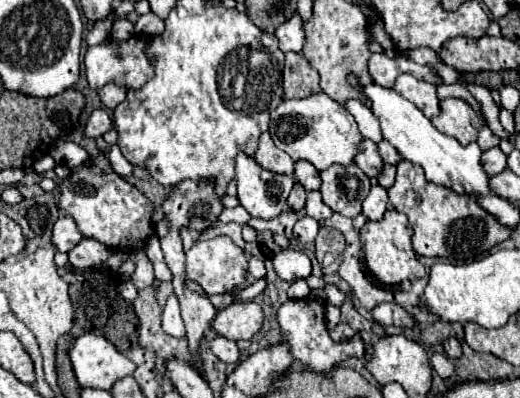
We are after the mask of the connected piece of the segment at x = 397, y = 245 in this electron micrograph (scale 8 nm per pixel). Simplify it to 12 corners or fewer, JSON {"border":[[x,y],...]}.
{"border":[[393,208],[361,228],[365,262],[383,284],[425,276],[413,228]]}

